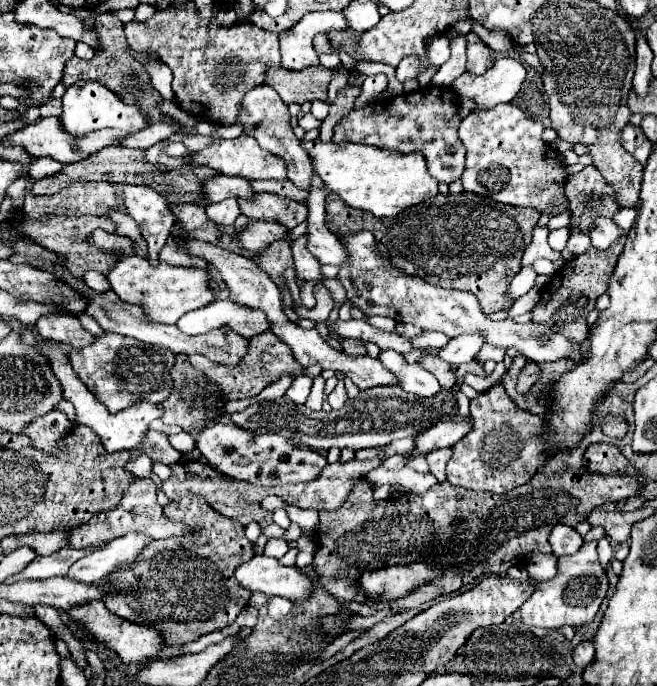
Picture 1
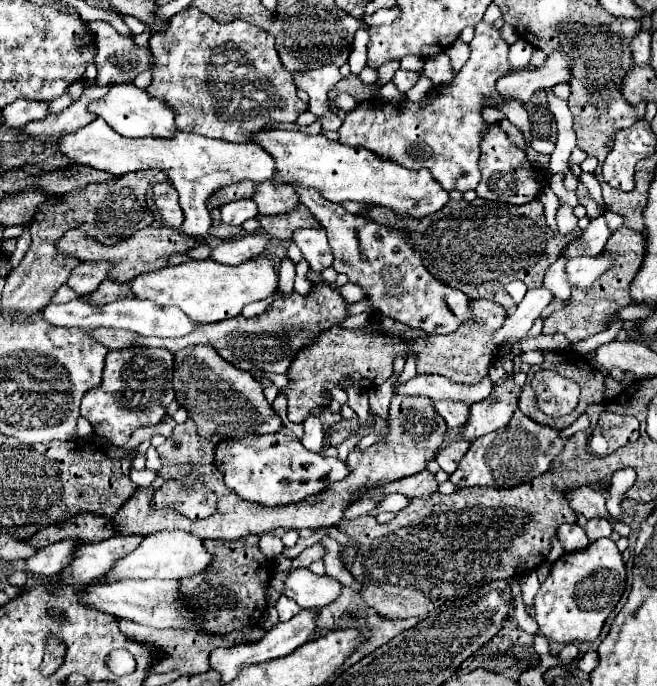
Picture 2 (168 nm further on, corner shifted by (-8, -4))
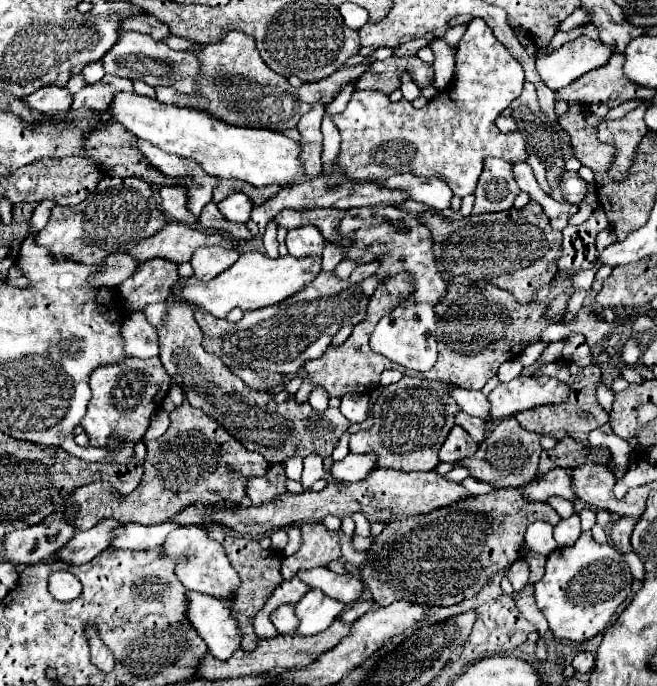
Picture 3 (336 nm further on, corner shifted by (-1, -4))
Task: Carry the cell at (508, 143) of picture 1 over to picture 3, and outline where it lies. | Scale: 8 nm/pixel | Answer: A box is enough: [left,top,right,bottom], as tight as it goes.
[473,157,521,213]

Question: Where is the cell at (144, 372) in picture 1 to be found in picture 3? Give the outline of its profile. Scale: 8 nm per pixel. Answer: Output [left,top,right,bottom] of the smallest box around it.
[81,357,171,447]

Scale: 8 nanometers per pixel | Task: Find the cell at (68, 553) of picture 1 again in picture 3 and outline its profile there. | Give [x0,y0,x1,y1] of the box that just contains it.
[111,521,177,551]

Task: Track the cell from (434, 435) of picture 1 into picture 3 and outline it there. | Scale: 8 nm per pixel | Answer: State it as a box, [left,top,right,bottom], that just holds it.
[487,377,567,421]

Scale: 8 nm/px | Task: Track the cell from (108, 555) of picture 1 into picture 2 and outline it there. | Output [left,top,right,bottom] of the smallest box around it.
[104,531,212,583]

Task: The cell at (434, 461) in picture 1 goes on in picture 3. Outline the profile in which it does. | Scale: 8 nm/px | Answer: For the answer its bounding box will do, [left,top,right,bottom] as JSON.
[439,427,477,463]

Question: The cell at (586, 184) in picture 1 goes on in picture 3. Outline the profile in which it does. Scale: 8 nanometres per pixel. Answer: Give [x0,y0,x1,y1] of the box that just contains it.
[561,173,585,205]

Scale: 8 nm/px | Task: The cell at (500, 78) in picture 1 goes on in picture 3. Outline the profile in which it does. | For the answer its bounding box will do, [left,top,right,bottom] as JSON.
[535,37,611,91]

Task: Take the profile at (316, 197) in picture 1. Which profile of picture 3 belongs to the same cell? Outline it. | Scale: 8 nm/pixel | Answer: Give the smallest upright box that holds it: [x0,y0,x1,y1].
[285,225,327,257]

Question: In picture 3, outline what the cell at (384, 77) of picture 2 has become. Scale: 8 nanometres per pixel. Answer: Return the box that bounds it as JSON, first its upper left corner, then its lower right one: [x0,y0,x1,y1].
[393,33,433,57]

